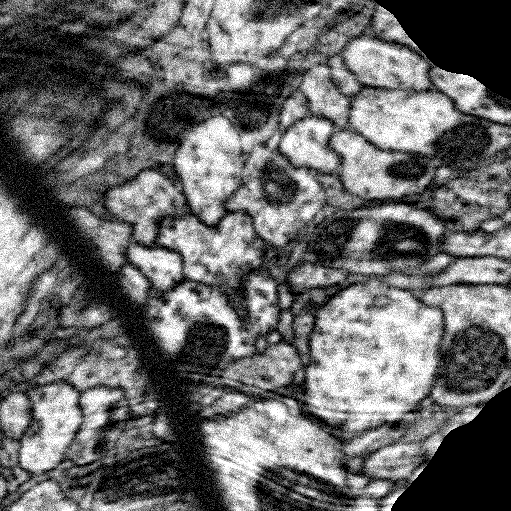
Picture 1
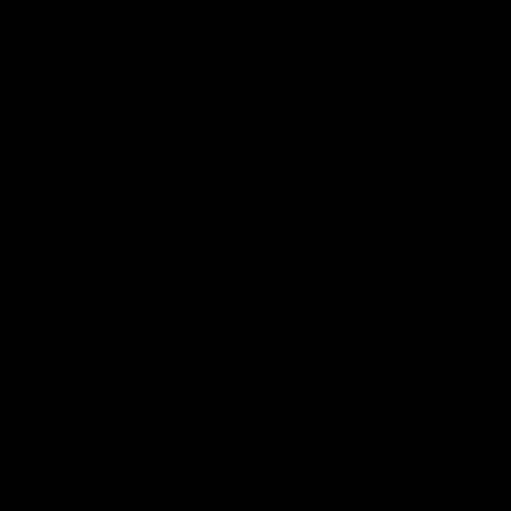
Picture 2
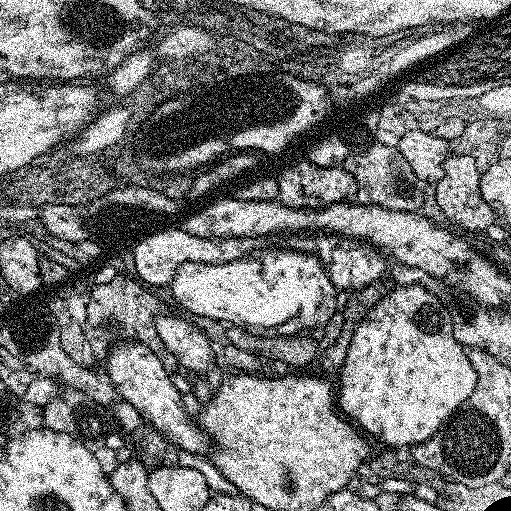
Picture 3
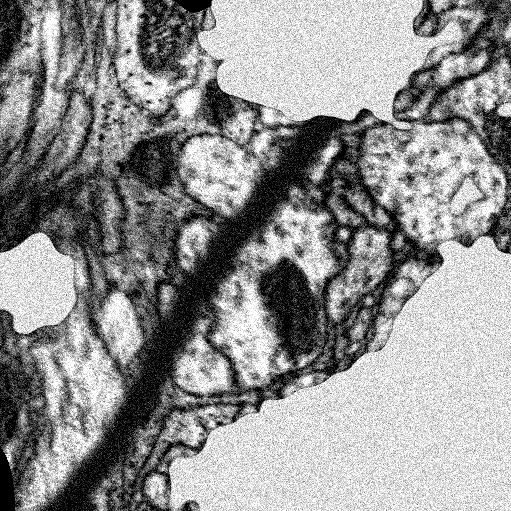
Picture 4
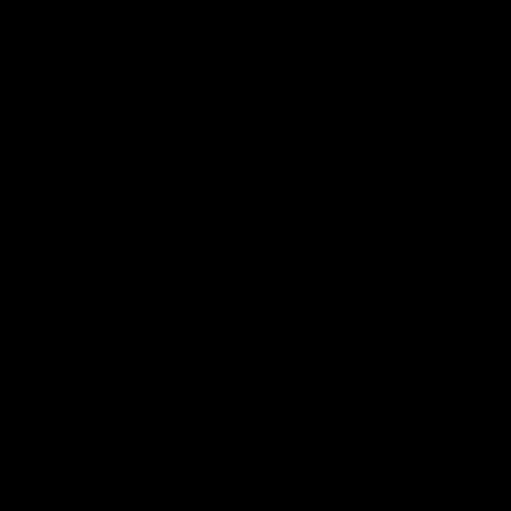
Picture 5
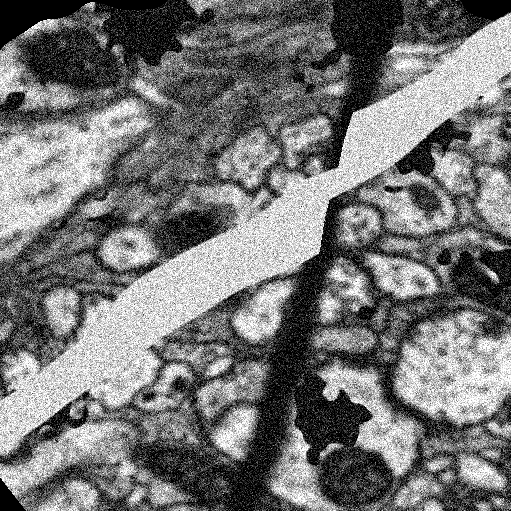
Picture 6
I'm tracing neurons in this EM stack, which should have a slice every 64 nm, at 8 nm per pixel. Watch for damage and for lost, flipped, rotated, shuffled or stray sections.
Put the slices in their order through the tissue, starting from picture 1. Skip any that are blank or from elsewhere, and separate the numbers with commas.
1, 4, 6, 3

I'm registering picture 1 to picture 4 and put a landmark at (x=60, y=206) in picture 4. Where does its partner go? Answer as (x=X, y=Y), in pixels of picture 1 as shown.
(x=58, y=108)

